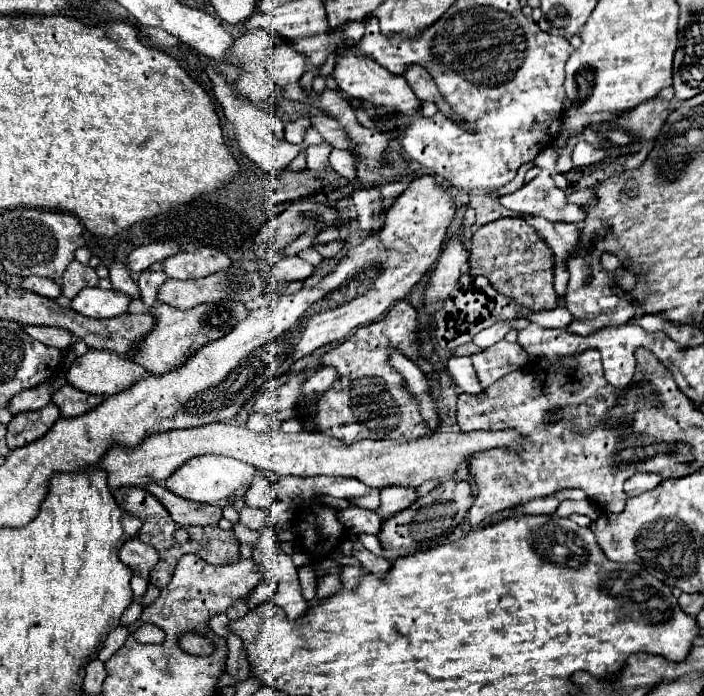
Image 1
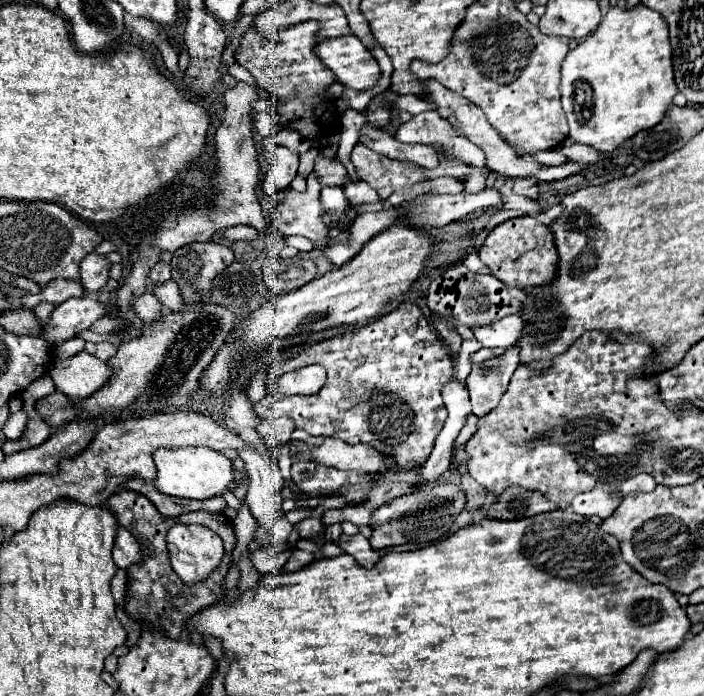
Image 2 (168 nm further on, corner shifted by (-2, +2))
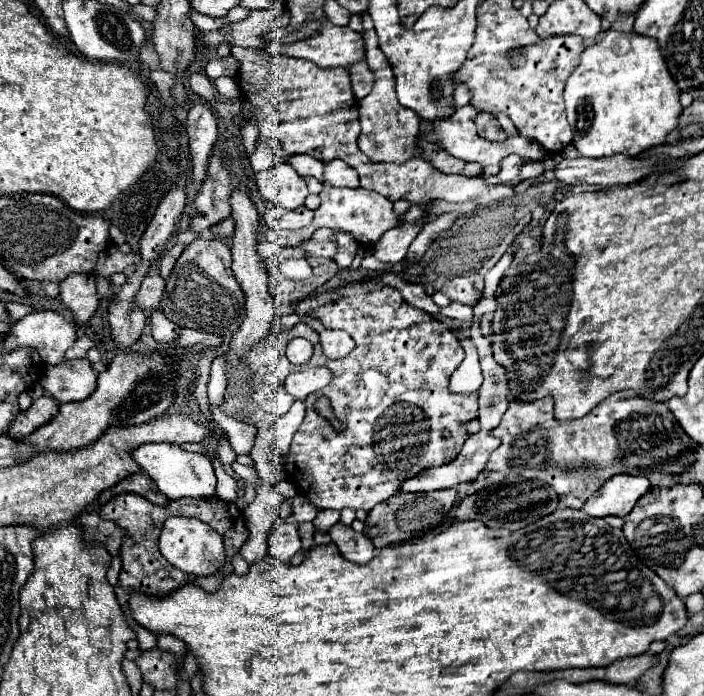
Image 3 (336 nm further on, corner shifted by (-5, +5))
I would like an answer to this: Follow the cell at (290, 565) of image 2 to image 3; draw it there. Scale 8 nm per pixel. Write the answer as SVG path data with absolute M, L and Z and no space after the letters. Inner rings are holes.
M320 510L318 516L312 520L312 524L314 524L318 530L326 532L326 530L330 530L338 520L340 520L340 514L338 514L338 512L334 512L334 510Z

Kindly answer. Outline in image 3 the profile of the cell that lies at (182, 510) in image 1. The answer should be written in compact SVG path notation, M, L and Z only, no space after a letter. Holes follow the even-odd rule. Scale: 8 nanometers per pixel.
M136 472L124 480L120 480L116 486L104 490L100 494L100 502L106 502L110 500L112 496L118 496L118 494L124 494L124 492L132 492L132 494L140 494L144 498L148 498L152 504L164 504L168 498L164 494L160 494L160 490L156 490L156 484L152 482L152 478L148 478L146 474L142 472Z

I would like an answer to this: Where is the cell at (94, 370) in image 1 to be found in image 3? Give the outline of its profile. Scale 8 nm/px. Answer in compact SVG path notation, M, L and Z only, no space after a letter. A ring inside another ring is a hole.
M86 358L66 360L56 366L48 366L40 378L42 388L56 402L76 402L88 398L96 388L98 374L92 370Z

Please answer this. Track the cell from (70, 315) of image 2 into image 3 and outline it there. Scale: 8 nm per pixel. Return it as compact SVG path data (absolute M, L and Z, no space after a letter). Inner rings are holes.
M40 310L24 316L22 320L12 326L4 336L4 350L18 350L18 348L34 348L46 364L60 364L64 360L64 352L76 342L76 324L66 320L58 312Z

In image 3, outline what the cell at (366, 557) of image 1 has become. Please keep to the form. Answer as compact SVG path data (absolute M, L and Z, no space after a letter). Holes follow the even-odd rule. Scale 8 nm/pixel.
M338 522L328 530L328 536L332 538L332 542L338 546L340 554L346 560L352 560L356 564L366 564L374 556L372 542L368 542L368 538L364 538L364 534L354 532L350 526L344 526Z

